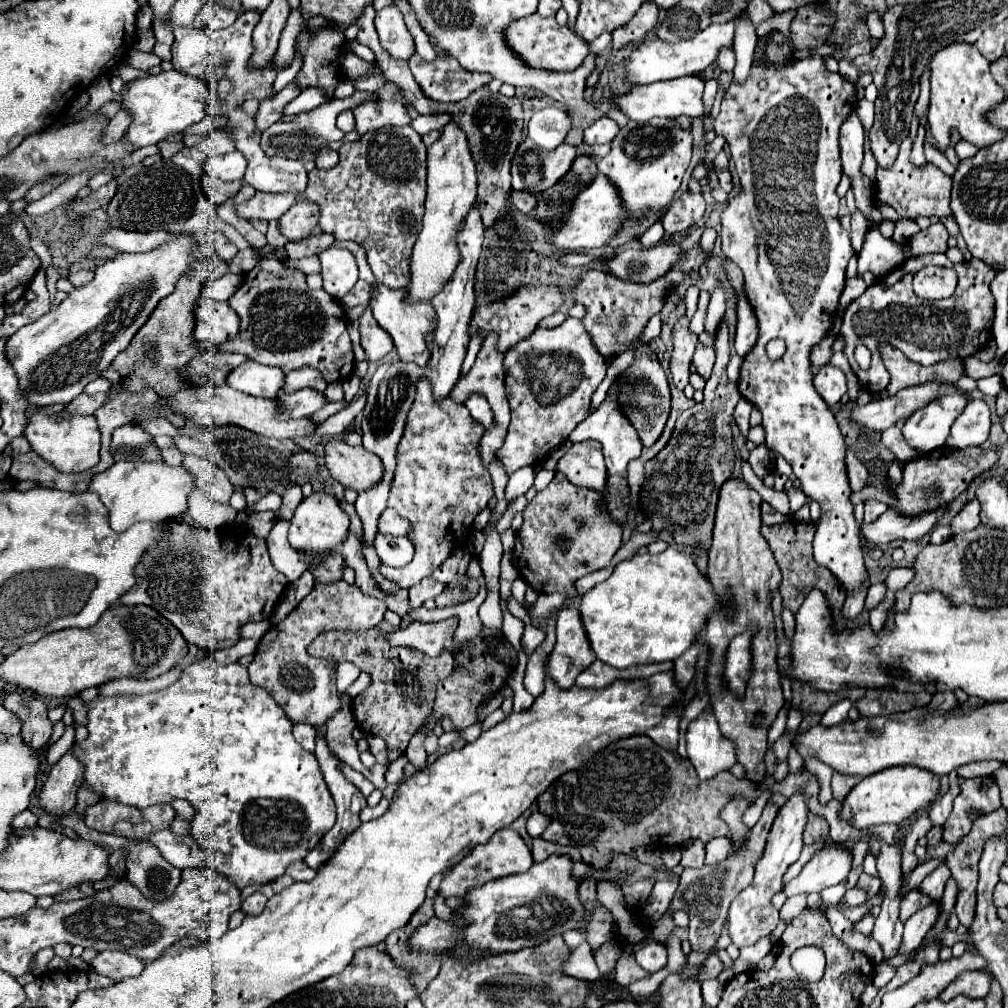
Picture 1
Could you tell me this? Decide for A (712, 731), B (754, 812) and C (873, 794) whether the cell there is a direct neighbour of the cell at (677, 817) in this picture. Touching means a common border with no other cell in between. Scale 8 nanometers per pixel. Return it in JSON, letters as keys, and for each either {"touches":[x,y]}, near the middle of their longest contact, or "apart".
{"A":{"touches":[697,775]},"B":{"touches":[761,793]},"C":{"touches":[846,821]}}

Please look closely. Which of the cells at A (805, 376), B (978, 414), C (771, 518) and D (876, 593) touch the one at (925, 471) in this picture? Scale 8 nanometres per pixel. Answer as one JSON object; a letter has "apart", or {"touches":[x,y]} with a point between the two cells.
{"A":{"touches":[851,499]},"B":{"touches":[962,449]},"C":"apart","D":"apart"}

